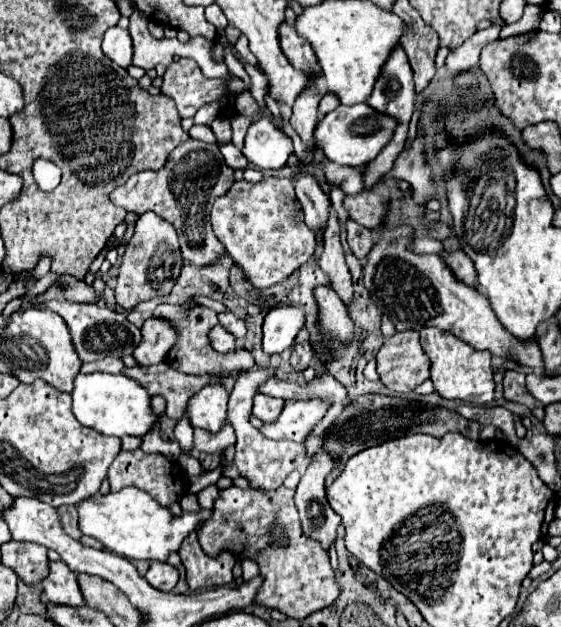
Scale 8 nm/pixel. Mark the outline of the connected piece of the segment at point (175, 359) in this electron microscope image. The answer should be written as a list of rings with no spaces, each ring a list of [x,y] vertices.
[[[193,306],[189,310],[189,316],[183,320],[177,320],[173,324],[177,332],[177,342],[171,346],[165,362],[183,372],[183,374],[219,374],[219,372],[233,372],[233,370],[251,370],[255,366],[253,356],[247,350],[235,350],[229,354],[219,354],[209,344],[209,330],[217,324],[217,312],[205,306]]]

